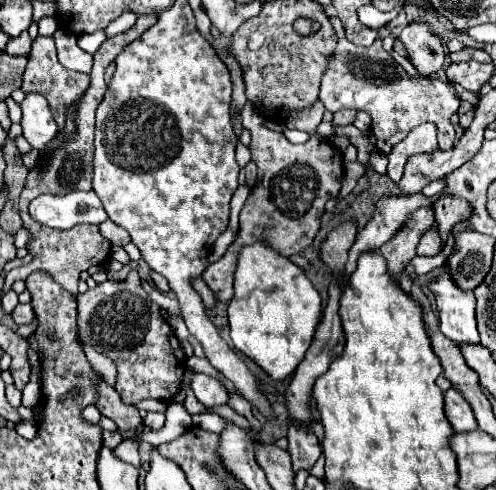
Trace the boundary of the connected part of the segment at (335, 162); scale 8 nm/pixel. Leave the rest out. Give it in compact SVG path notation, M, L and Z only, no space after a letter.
M317 100L309 108L299 110L299 118L307 118L303 122L309 123L302 123L301 120L285 122L287 128L309 134L309 140L305 144L289 144L289 140L281 132L267 130L267 126L263 126L263 118L251 102L243 106L241 122L243 128L251 132L249 150L251 160L257 164L257 180L251 196L247 198L239 214L239 236L235 244L229 246L229 250L219 262L209 264L203 274L203 280L217 294L219 302L229 302L233 298L233 274L237 266L237 256L245 244L253 244L265 234L267 246L271 246L281 256L293 256L313 242L319 230L325 204L339 194L343 180L343 154L333 146L331 140L317 134L317 126L321 124L323 112L325 108Z

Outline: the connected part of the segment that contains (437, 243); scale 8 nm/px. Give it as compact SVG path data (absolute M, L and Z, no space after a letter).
M431 226L419 240L419 246L416 248L416 254L419 256L435 256L443 250L443 240L439 236L437 226Z

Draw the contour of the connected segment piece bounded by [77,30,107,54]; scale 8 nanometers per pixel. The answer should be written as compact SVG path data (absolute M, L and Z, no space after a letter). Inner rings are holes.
M97 30L97 32L93 32L93 34L83 34L83 36L79 36L77 44L79 44L85 52L93 54L93 52L99 48L99 44L103 44L105 38L107 38L107 36L105 36L105 30Z

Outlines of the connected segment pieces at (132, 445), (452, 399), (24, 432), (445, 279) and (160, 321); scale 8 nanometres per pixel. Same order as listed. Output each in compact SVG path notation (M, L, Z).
M123 440L115 450L113 454L117 458L121 458L123 462L129 462L133 466L141 466L141 460L139 460L139 454L137 454L137 442L133 440Z
M453 388L445 392L445 412L447 412L447 418L449 418L451 426L455 428L455 432L477 430L477 420L473 416L471 406Z
M25 420L25 422L19 422L17 428L15 428L23 438L33 438L37 434L37 422L35 420Z
M447 272L439 274L431 284L431 292L437 298L441 332L455 344L479 344L479 332L475 324L475 296L455 288L455 282Z
M135 270L123 282L103 282L77 298L77 340L81 346L93 346L117 364L115 390L125 404L137 404L145 398L169 400L181 388L185 372L185 352L173 328L161 316L161 308L141 288Z

